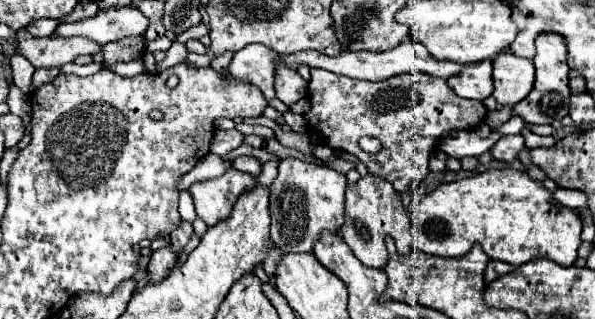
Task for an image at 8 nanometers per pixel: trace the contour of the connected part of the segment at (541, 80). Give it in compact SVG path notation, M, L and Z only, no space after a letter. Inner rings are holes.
M553 31L541 33L535 39L537 55L533 59L537 75L535 75L535 85L531 95L527 99L519 101L513 107L513 113L523 117L525 123L555 123L561 121L569 113L569 67L567 67L567 43L563 35L557 35Z

